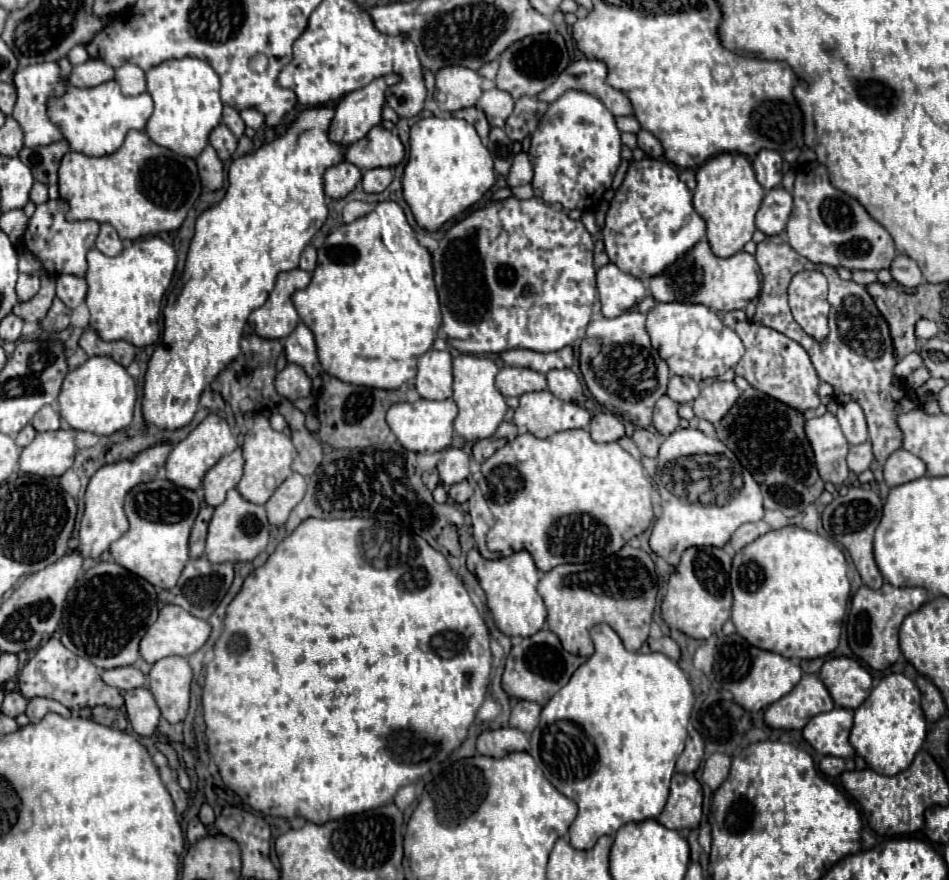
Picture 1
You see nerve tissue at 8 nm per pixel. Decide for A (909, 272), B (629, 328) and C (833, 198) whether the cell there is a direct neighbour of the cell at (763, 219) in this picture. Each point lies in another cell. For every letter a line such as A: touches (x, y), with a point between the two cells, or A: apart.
A: apart
B: apart
C: touches (791, 211)

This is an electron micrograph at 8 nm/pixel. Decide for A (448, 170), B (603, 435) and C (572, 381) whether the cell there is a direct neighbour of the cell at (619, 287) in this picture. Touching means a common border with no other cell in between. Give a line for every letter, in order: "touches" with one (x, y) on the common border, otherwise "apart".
A: apart
B: apart
C: apart

